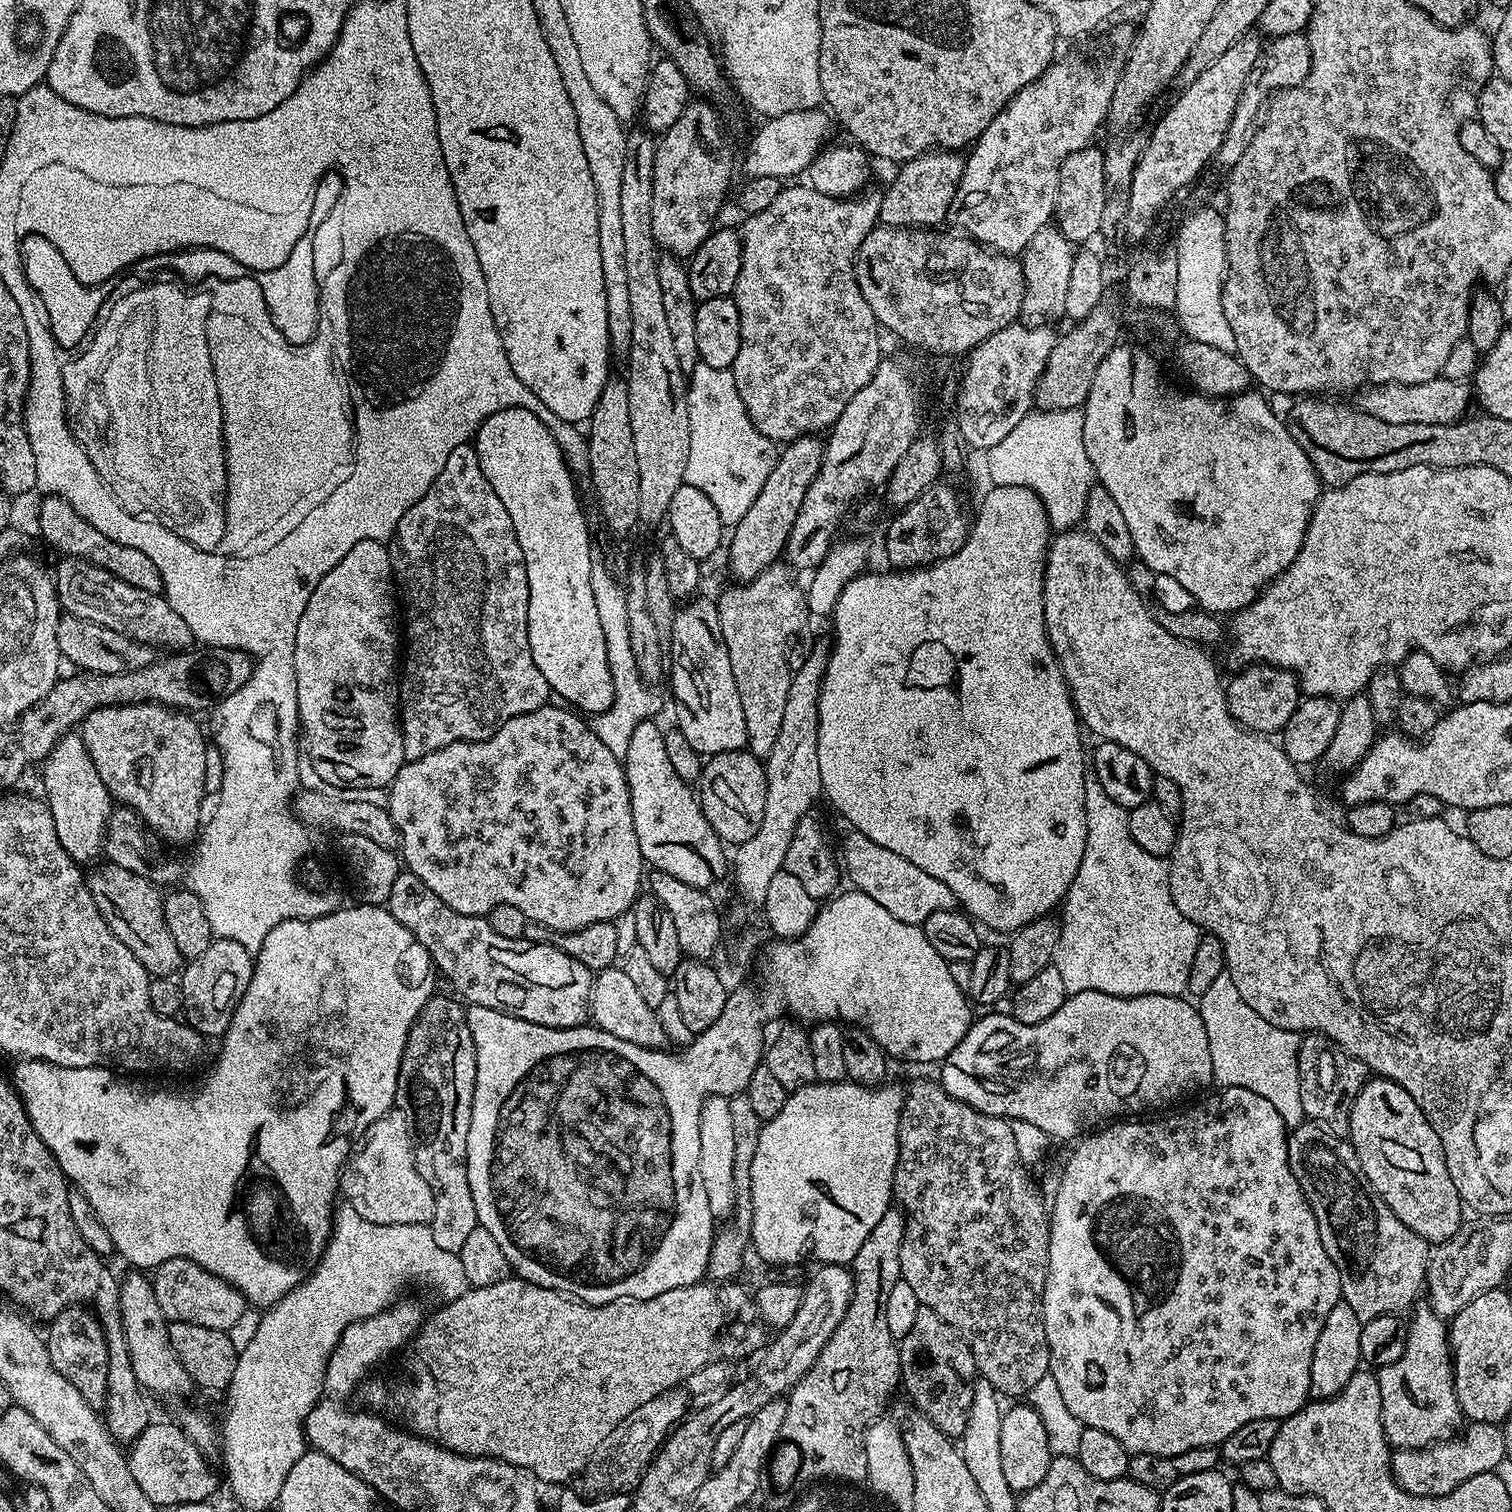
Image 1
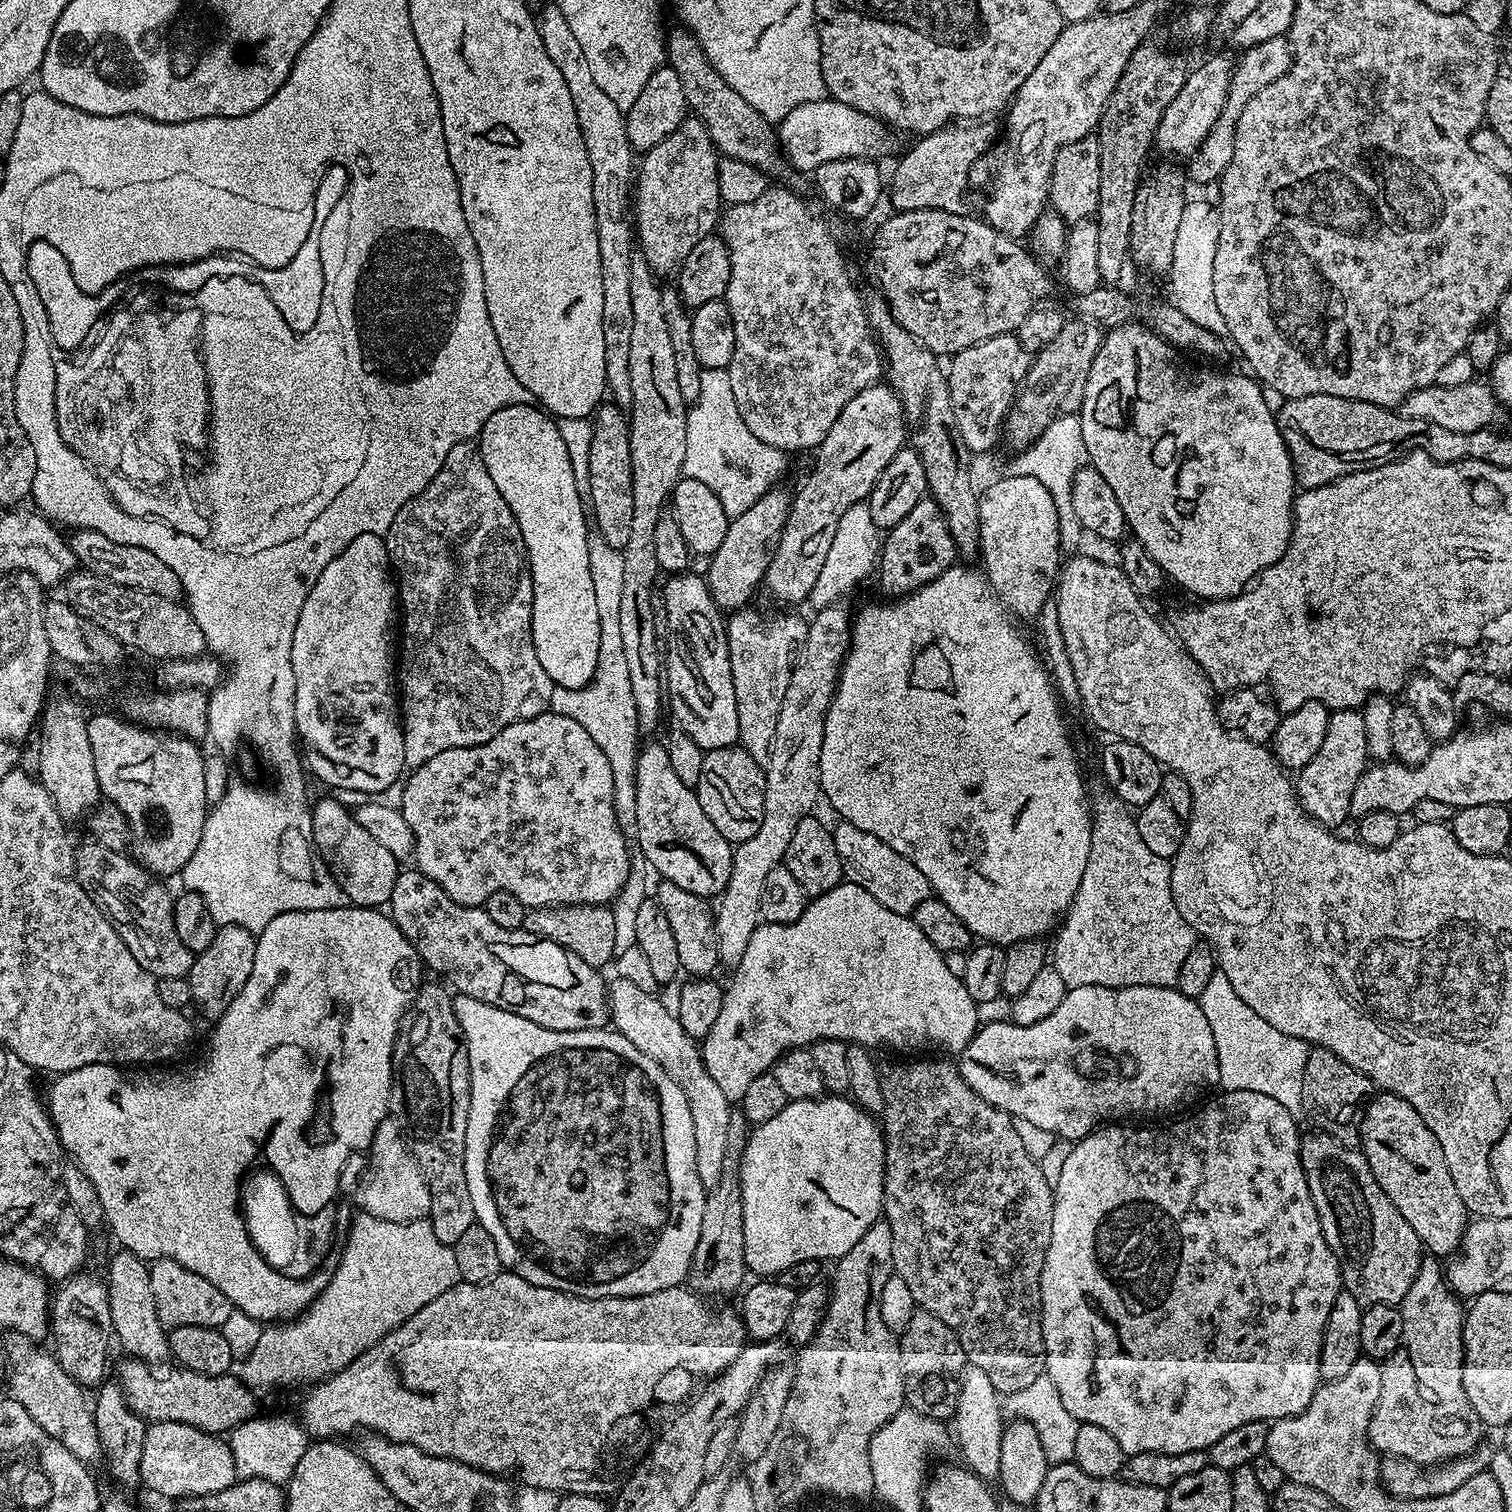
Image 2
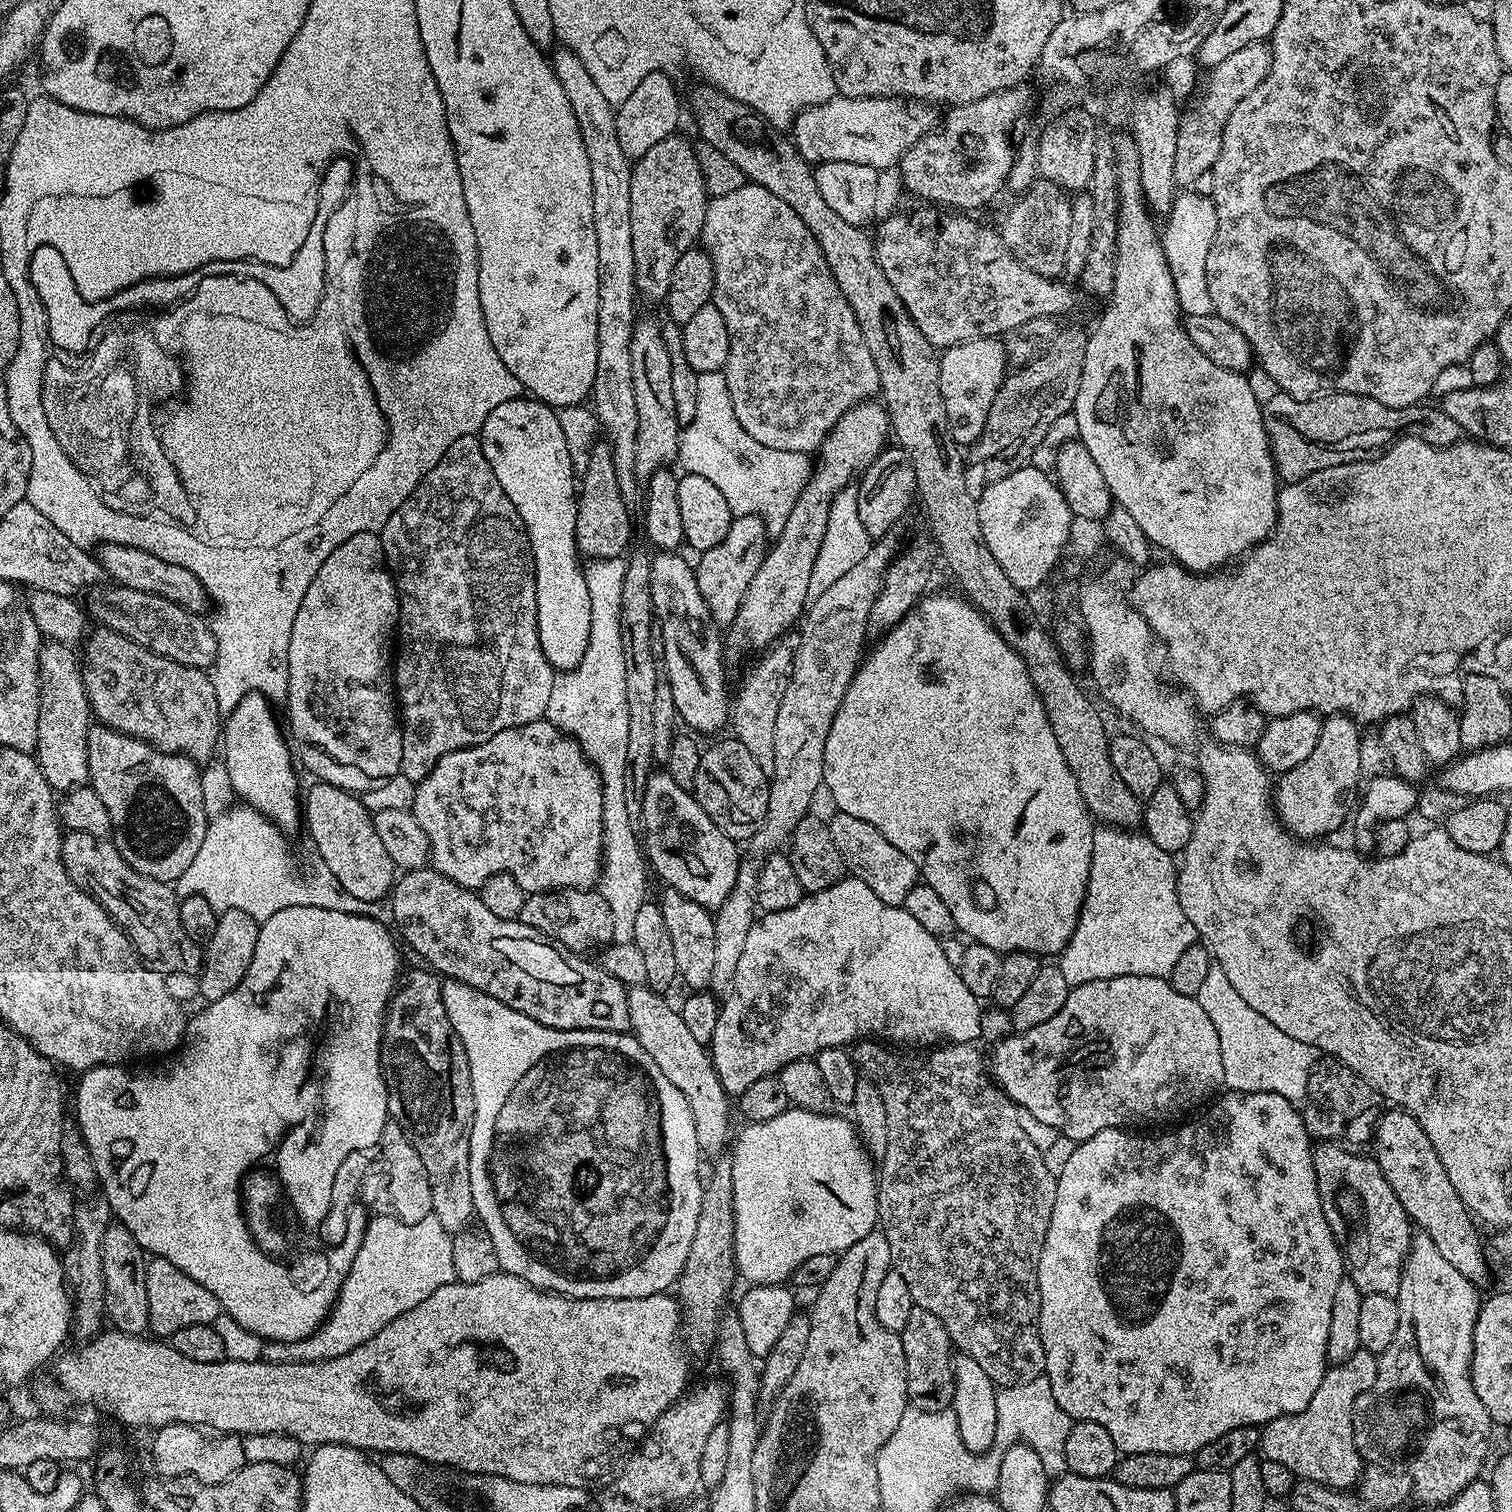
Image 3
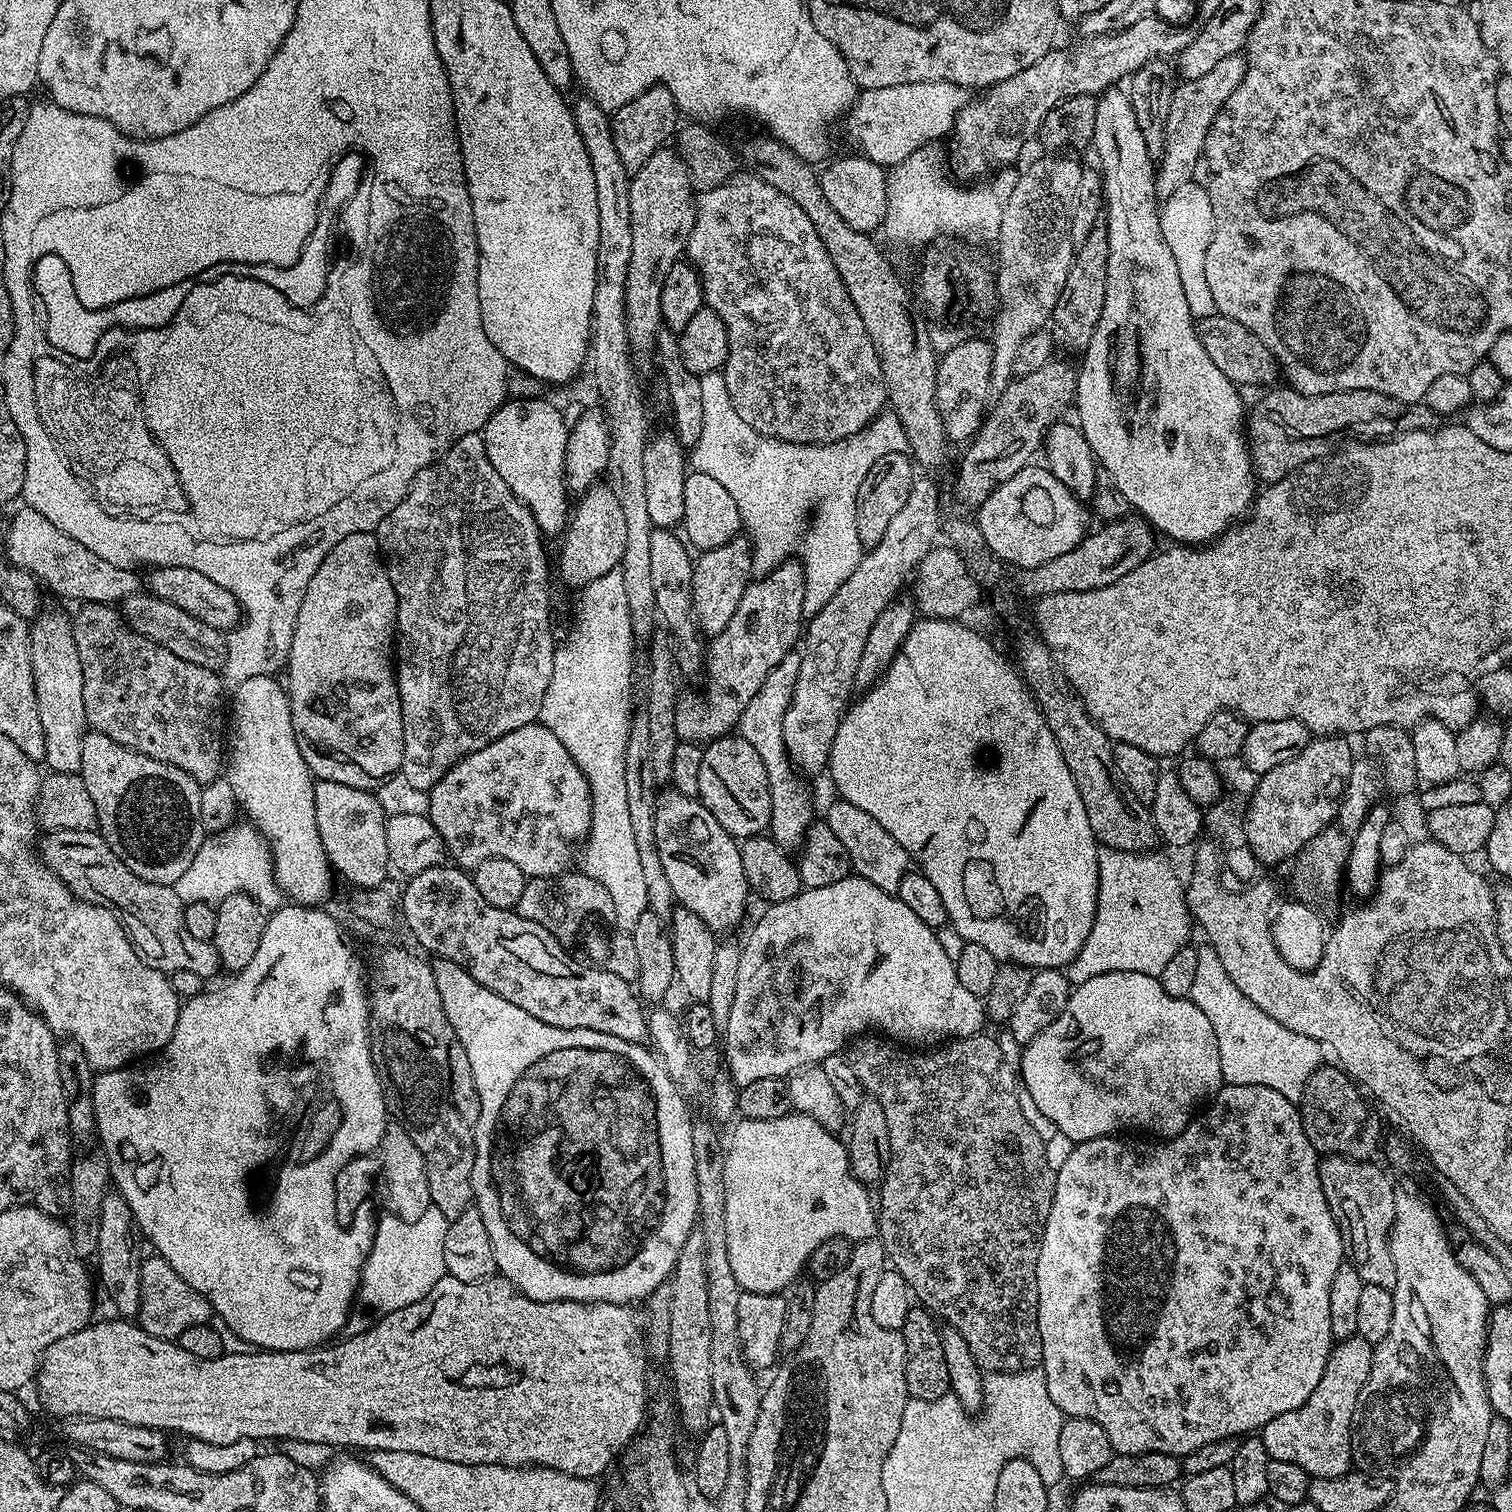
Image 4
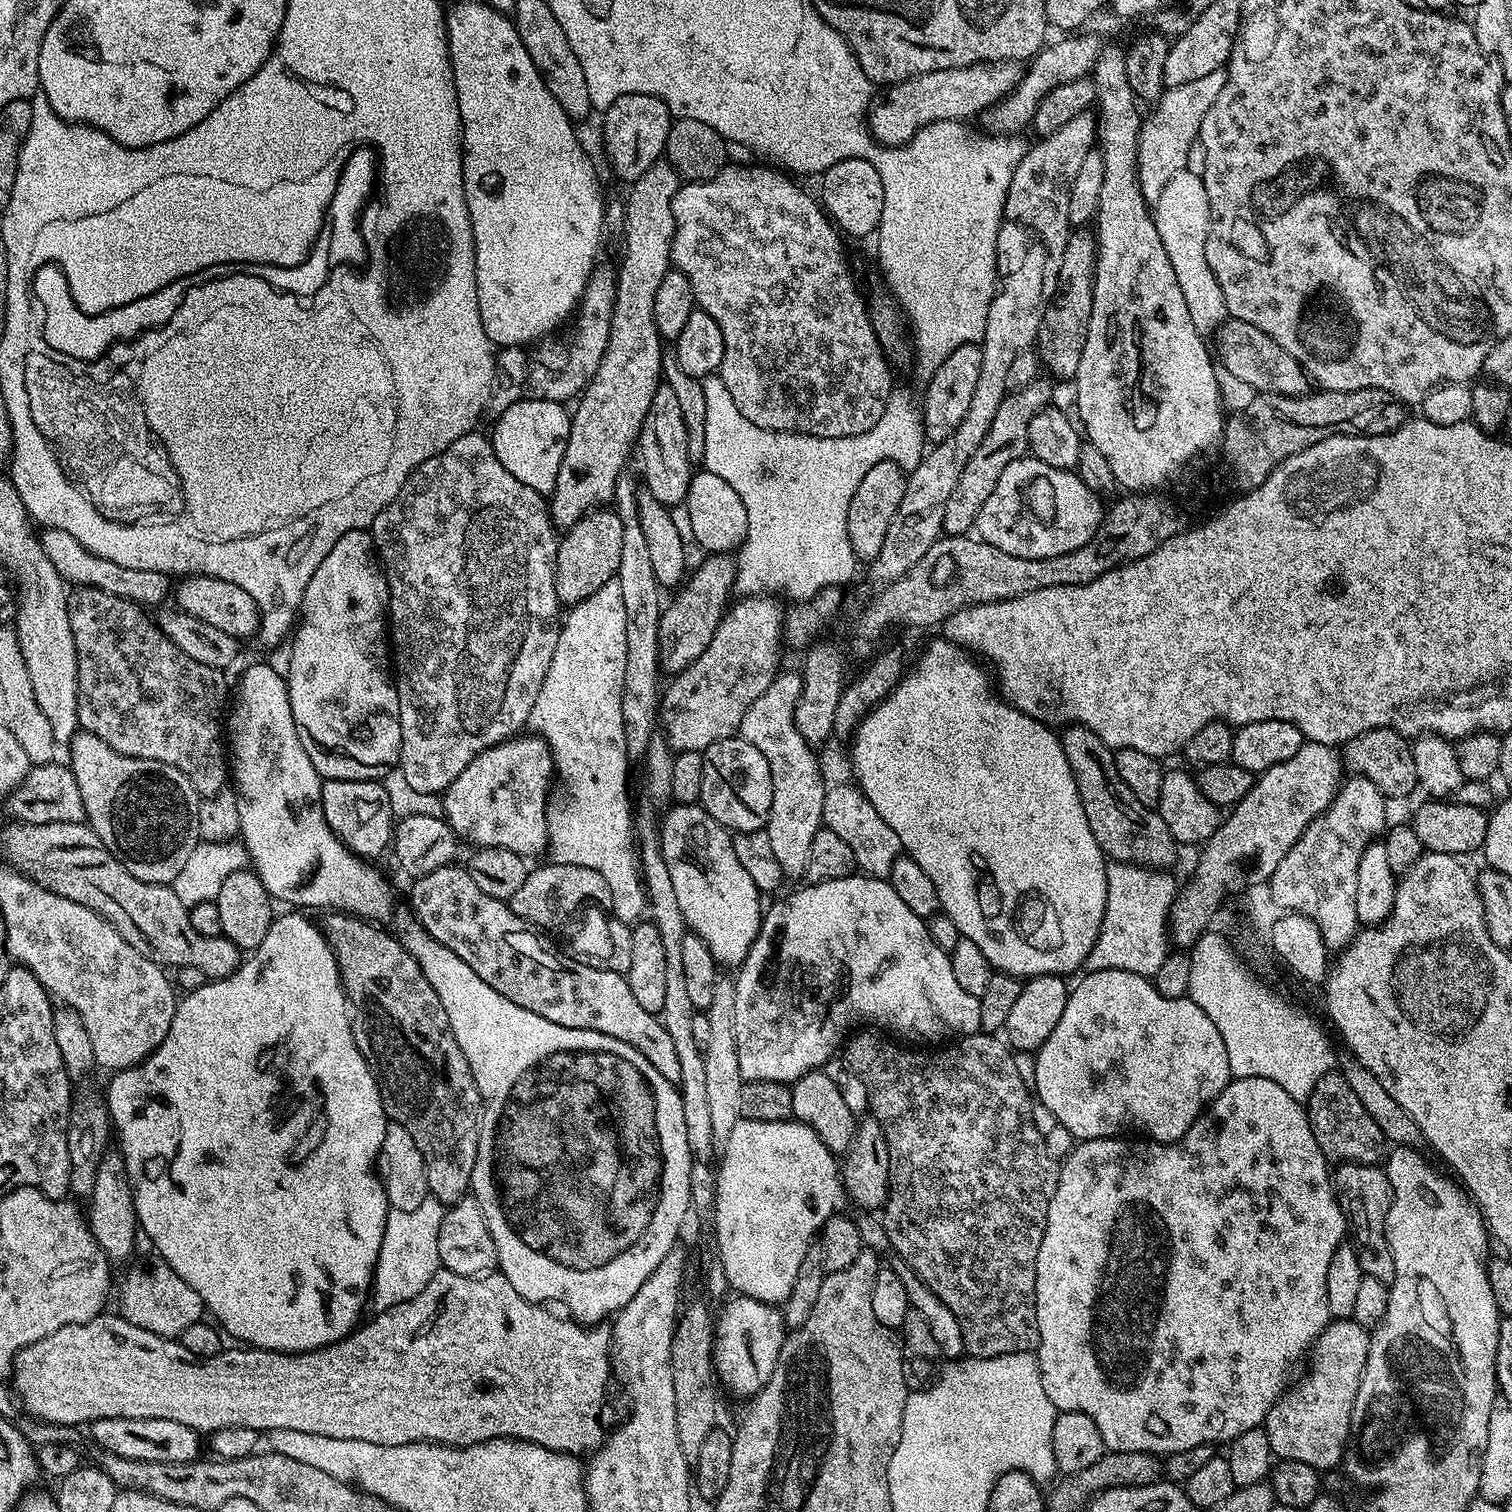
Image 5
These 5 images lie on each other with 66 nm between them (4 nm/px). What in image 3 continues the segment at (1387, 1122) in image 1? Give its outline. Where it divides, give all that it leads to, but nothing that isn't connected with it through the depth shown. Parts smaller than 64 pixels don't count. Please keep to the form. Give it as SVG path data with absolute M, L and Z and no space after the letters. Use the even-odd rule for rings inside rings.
M1388 1111L1376 1122L1374 1159L1386 1182L1390 1182L1390 1190L1394 1190L1398 1202L1402 1202L1402 1210L1406 1210L1409 1221L1428 1236L1434 1246L1438 1246L1442 1258L1446 1258L1446 1262L1450 1262L1450 1266L1454 1266L1462 1278L1471 1284L1483 1286L1488 1280L1488 1260L1484 1257L1484 1248L1476 1233L1477 1221L1462 1198L1458 1198L1458 1190L1454 1190L1446 1174L1446 1166L1442 1166L1442 1158L1438 1158L1430 1138L1426 1138L1426 1130L1418 1126L1409 1112Z

